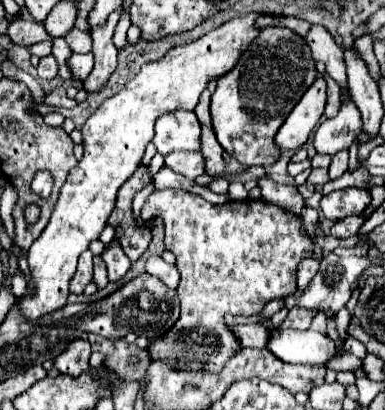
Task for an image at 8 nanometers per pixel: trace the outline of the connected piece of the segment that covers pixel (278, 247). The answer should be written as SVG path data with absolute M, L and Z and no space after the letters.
M154 190L141 210L141 217L148 221L152 214L164 220L166 248L176 254L176 266L180 272L178 298L182 310L180 318L166 334L150 340L148 356L174 370L222 370L224 362L242 350L238 336L232 334L224 316L236 314L234 310L262 310L270 300L284 299L286 294L296 290L296 266L302 258L312 256L312 240L310 234L304 232L304 220L264 200L212 204L200 194L184 190Z

